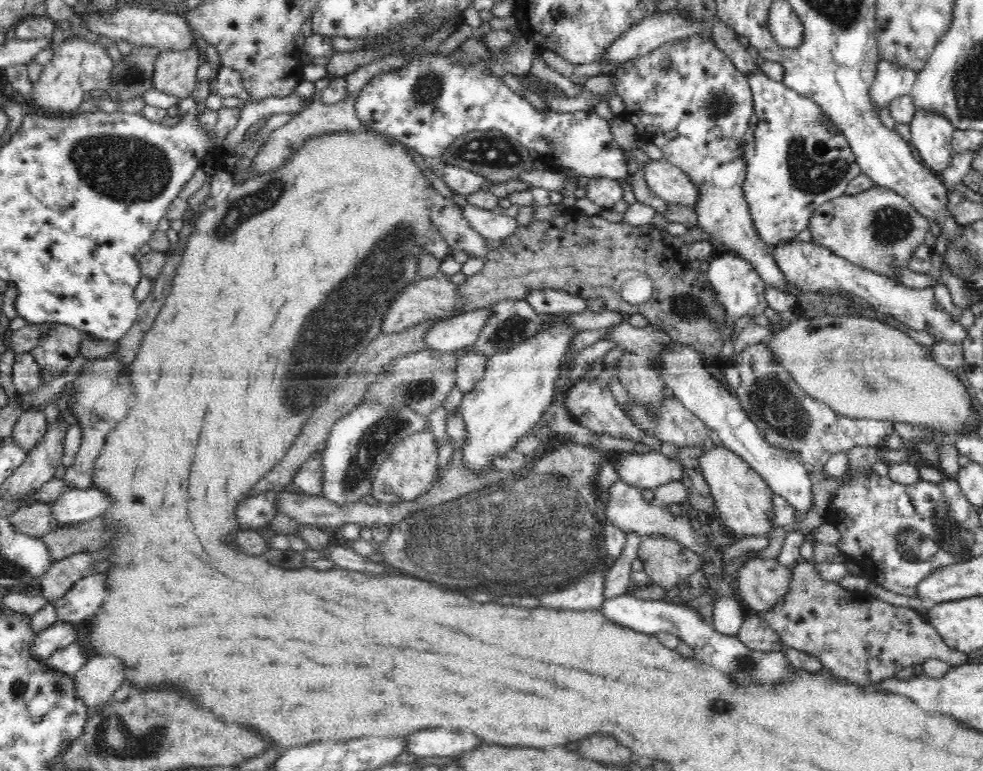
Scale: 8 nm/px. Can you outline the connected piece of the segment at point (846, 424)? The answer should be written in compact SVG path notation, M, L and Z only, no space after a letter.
M772 335L764 336L759 343L748 346L738 359L737 369L740 375L740 384L736 388L738 394L735 394L735 396L741 403L743 410L749 414L750 421L758 428L758 431L769 444L775 445L777 448L790 450L797 457L797 460L804 464L810 476L816 474L826 479L824 465L832 455L842 452L848 453L848 450L857 446L877 447L885 436L895 432L895 424L891 421L852 419L845 415L838 415L824 402L811 398L793 380L792 373L788 372L788 369L784 367L783 361L775 352Z

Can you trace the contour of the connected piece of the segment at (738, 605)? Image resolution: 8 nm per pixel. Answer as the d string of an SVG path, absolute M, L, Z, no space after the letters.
M720 595L714 601L711 625L720 634L737 635L744 622L742 603L740 599Z

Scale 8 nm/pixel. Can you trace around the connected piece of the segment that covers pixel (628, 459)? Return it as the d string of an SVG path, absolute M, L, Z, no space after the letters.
M652 450L648 454L614 454L610 462L616 465L620 481L638 487L643 492L652 491L656 486L668 484L672 480L680 481L684 474L678 458L672 460L658 450Z

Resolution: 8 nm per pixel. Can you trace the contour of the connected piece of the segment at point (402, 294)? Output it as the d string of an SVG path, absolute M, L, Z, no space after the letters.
M437 275L431 278L419 278L404 286L390 303L388 310L385 312L381 321L381 332L384 335L391 335L402 332L419 322L439 318L446 320L457 314L455 304L457 301L457 286L452 283L448 275Z

